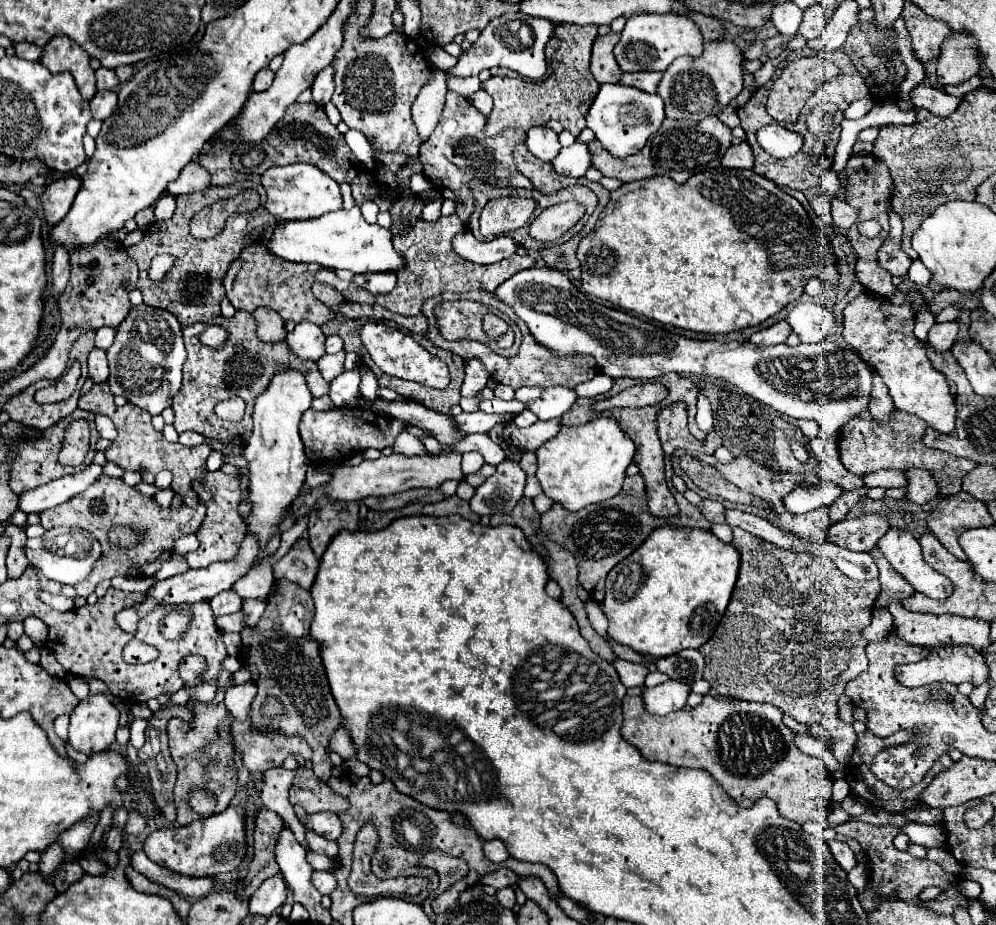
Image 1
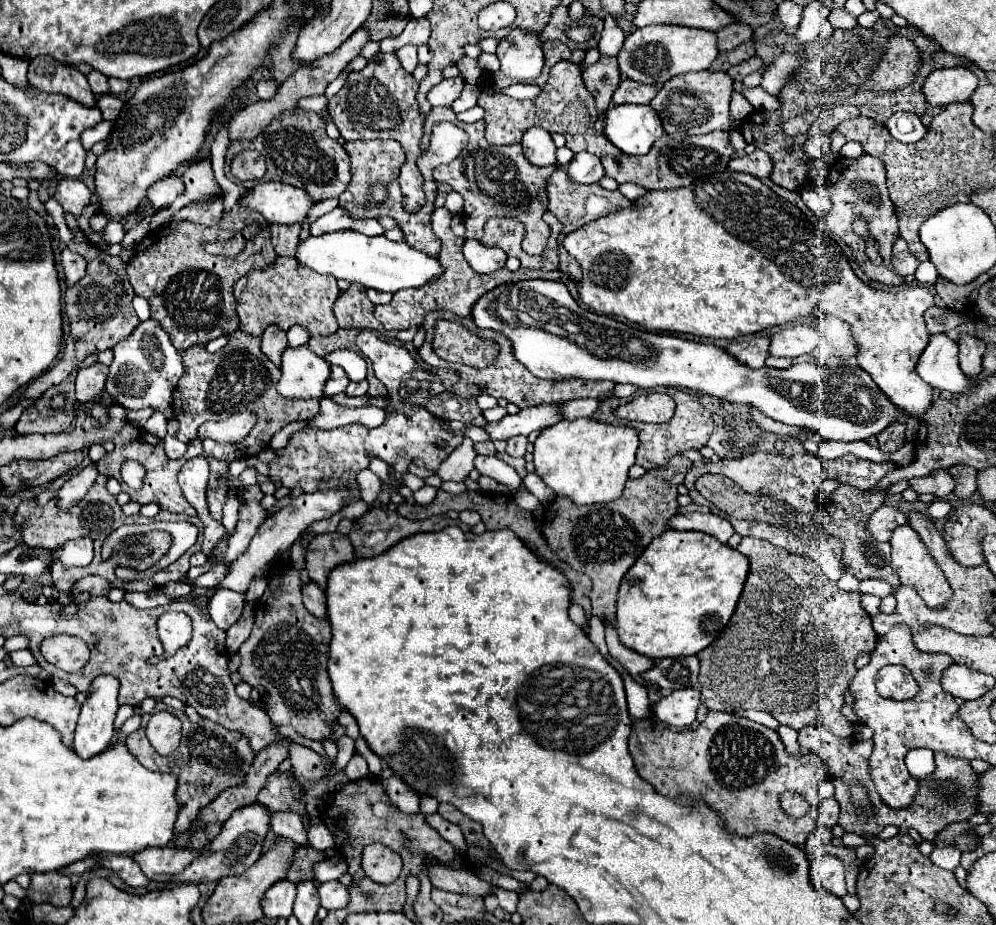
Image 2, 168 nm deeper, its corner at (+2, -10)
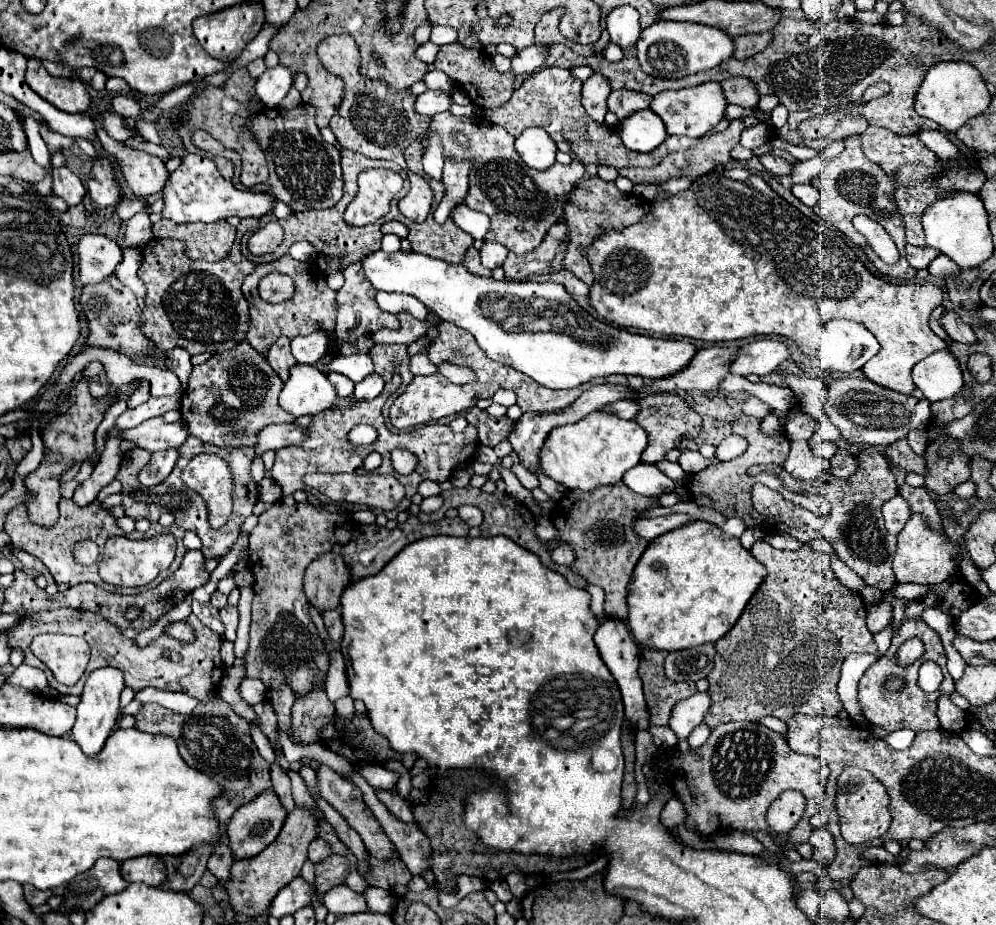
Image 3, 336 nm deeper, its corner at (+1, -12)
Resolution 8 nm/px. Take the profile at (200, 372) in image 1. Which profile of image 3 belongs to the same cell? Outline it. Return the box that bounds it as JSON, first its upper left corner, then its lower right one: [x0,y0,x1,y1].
[182,342,294,446]

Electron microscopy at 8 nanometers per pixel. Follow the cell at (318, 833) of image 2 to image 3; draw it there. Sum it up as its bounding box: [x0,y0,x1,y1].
[308,838,332,864]

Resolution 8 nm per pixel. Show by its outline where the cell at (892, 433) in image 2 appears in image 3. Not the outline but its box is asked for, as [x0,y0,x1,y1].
[886,440,928,474]

